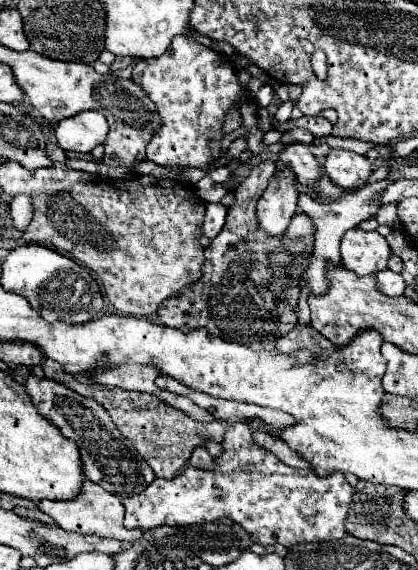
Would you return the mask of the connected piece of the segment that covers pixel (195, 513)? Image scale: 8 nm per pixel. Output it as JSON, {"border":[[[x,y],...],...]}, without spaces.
{"border":[[[234,423],[228,427],[222,439],[222,453],[214,459],[214,469],[196,469],[188,465],[180,475],[172,479],[154,479],[146,491],[134,497],[126,497],[122,503],[126,507],[124,525],[128,529],[154,529],[160,525],[202,525],[216,519],[232,519],[242,525],[256,543],[262,545],[294,545],[294,543],[312,543],[312,541],[332,541],[346,535],[344,517],[348,515],[348,505],[352,501],[354,489],[344,479],[344,473],[334,471],[328,477],[318,477],[312,471],[298,471],[294,467],[284,465],[272,451],[262,449],[252,439],[252,429],[244,423]]]}

